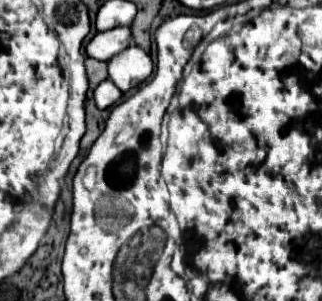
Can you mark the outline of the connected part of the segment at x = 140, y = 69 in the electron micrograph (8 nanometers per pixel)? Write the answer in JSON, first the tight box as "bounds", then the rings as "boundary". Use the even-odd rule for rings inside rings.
{"bounds":[108,46,154,92],"boundary":[[[130,46],[124,52],[116,54],[108,62],[108,74],[110,80],[122,90],[128,92],[136,86],[140,86],[154,70],[152,58],[138,46]]]}

